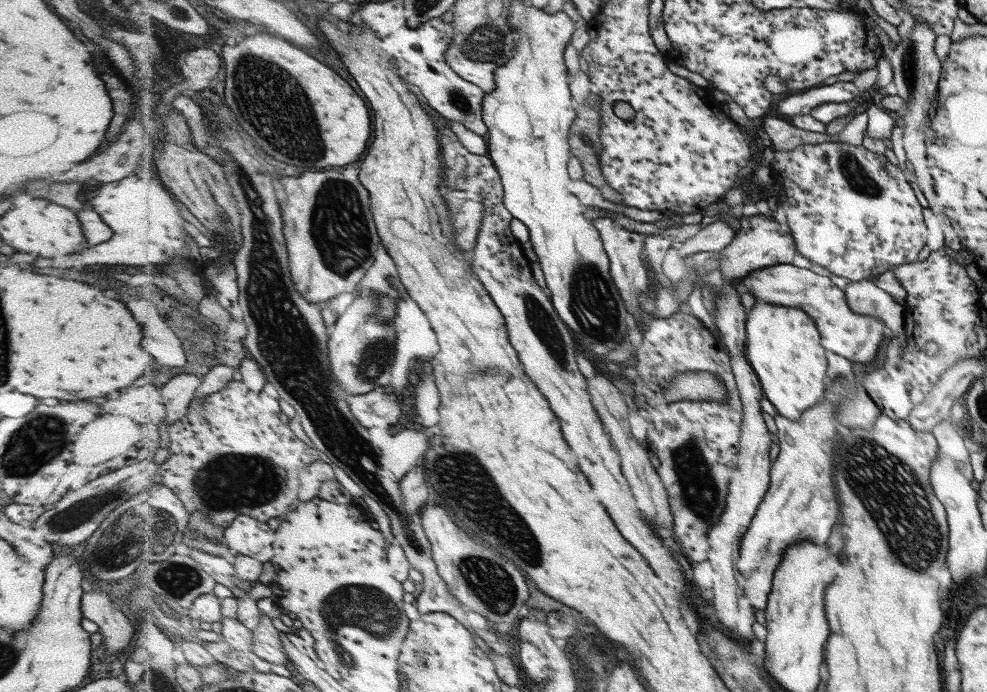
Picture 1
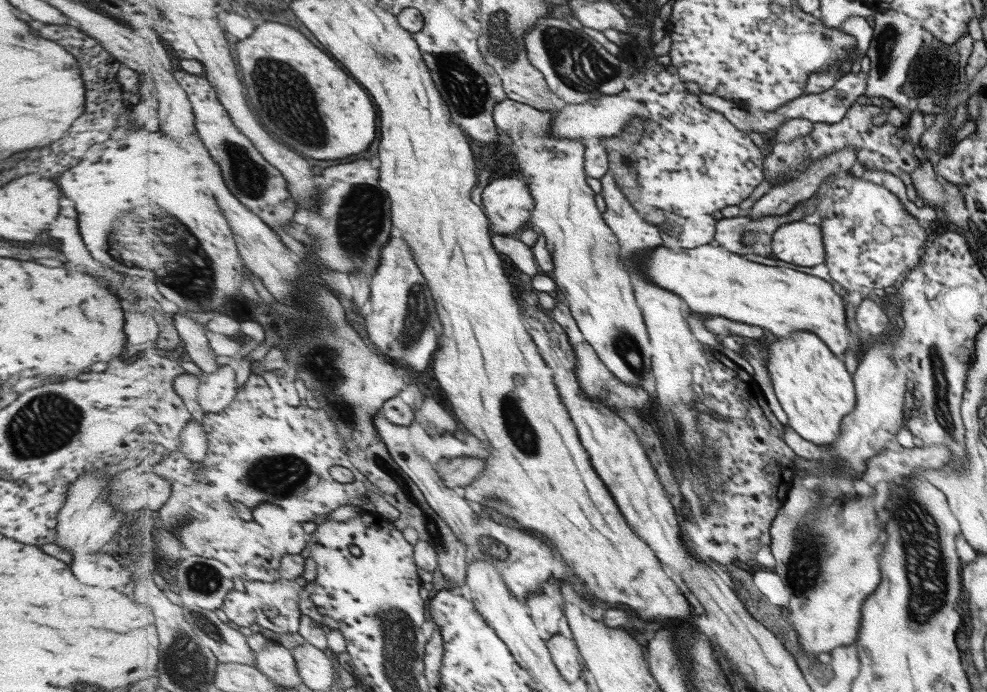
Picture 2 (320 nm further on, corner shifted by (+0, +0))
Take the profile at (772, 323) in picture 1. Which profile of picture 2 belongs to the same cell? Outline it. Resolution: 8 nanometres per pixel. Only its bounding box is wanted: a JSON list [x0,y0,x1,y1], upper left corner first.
[768,330,856,446]

